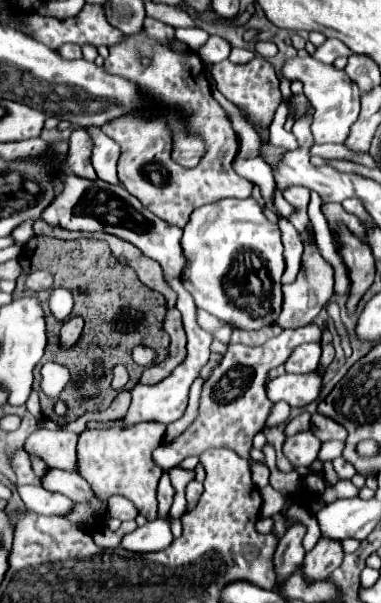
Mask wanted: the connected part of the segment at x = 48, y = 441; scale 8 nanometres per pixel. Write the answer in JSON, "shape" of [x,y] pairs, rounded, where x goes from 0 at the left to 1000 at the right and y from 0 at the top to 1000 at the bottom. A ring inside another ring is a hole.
{"shape":[[[100,711],[68,728],[63,745],[84,755],[110,758],[142,778],[173,778],[199,784],[205,781],[199,728],[205,721],[189,715]]]}

